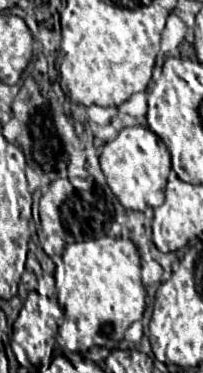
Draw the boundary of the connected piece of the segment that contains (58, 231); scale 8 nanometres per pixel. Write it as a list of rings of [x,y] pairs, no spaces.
[[[58,178],[50,184],[48,192],[39,202],[41,227],[37,233],[40,245],[48,256],[62,254],[66,246],[68,232],[60,218],[60,206],[70,194],[74,194],[74,188],[68,178]]]

